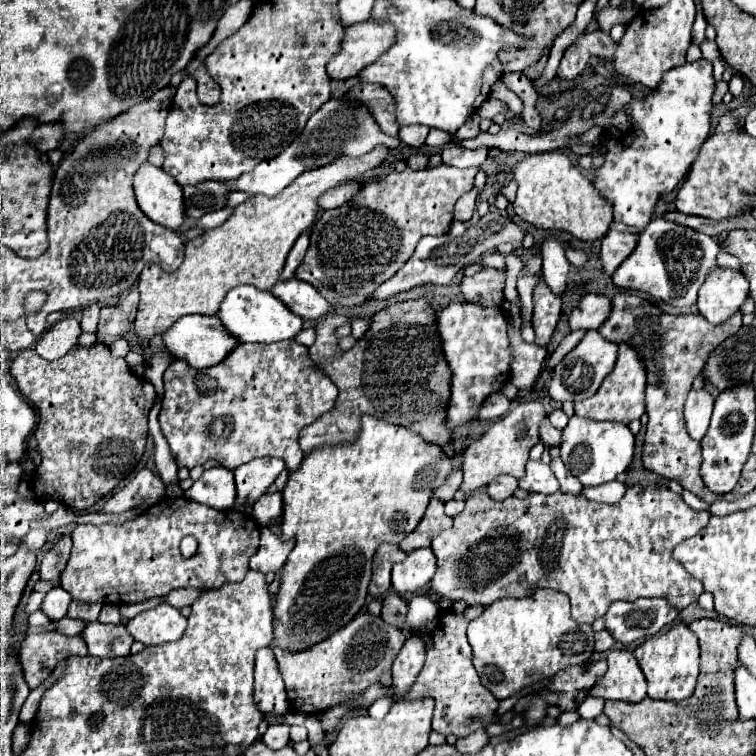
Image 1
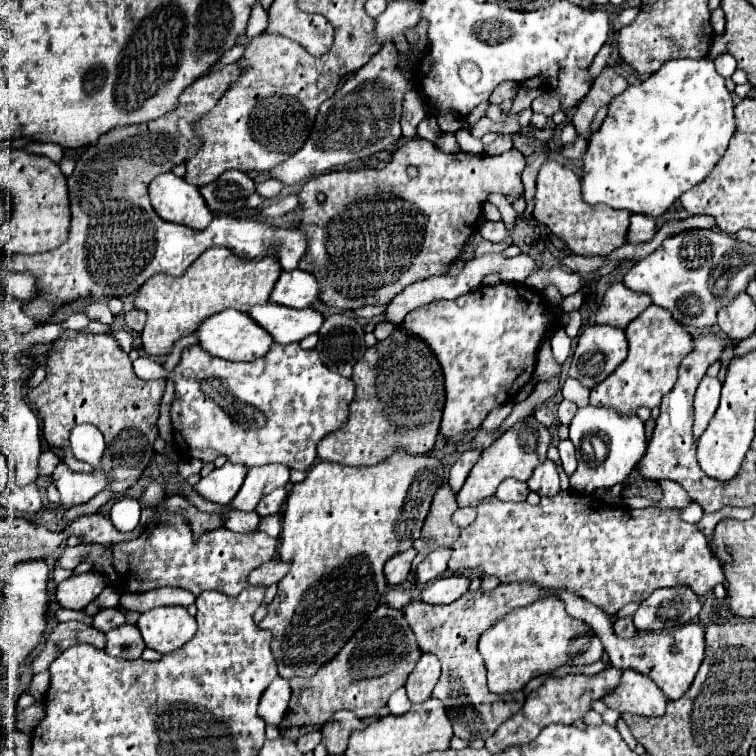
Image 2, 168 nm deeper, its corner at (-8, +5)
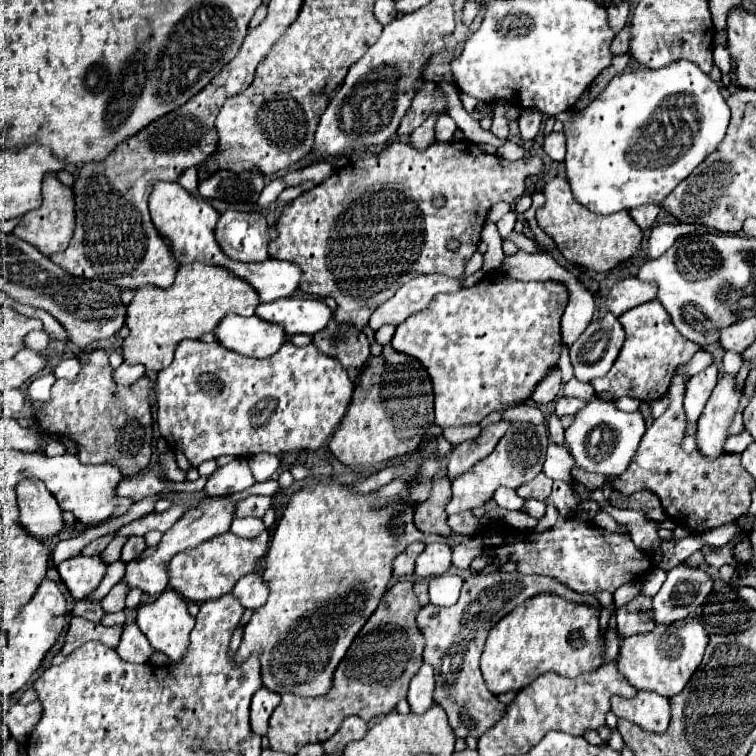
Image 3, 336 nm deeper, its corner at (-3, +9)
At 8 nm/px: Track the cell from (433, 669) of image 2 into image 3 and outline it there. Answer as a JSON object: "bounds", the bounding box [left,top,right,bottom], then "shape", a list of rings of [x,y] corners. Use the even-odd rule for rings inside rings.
{"bounds":[407,663,435,713],"shape":[[[423,663],[419,673],[413,677],[409,685],[407,701],[413,713],[425,713],[433,705],[433,691],[435,691],[435,677],[431,665]]]}

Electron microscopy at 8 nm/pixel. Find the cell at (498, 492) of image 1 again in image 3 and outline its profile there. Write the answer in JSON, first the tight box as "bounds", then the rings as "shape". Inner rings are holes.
{"bounds":[495,487,523,511],"shape":[[[499,487],[495,493],[495,501],[499,507],[507,509],[507,511],[519,511],[523,507],[523,499],[515,493],[515,489],[507,489],[507,487]]]}

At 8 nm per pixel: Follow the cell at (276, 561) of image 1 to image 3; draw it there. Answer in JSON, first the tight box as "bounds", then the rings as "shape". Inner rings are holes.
{"bounds":[231,573,269,611],"shape":[[[249,573],[249,575],[241,577],[231,591],[231,595],[237,597],[239,603],[247,611],[259,609],[267,601],[267,593],[269,593],[267,583],[263,581],[263,577],[259,573]]]}

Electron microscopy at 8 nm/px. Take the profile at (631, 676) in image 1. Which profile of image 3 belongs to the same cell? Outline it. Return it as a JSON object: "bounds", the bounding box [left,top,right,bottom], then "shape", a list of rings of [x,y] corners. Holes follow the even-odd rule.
{"bounds":[611,691,671,733],"shape":[[[637,691],[637,697],[633,699],[613,697],[611,711],[619,719],[627,719],[649,733],[667,731],[667,725],[671,721],[669,699],[657,693],[647,693],[647,691]]]}

